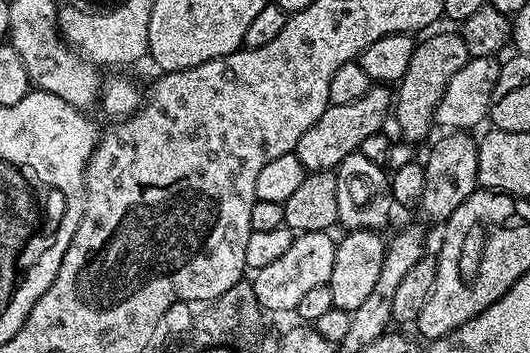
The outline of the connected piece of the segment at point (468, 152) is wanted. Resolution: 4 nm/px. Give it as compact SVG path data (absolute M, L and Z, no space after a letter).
M447 132L442 135L431 146L427 158L423 162L423 171L425 172L425 192L421 192L421 200L417 207L418 213L421 212L431 222L446 223L449 216L453 216L453 212L457 212L457 208L461 208L461 204L465 204L465 200L469 200L469 196L475 193L479 186L479 177L477 176L477 152L479 144L476 139L467 132Z

